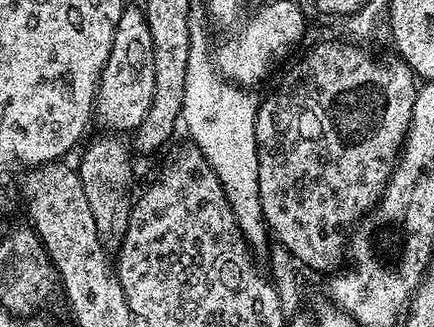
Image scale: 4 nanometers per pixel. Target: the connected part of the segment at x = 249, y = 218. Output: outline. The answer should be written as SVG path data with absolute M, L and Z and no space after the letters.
M191 18L191 47L188 57L181 122L186 125L189 140L199 147L203 157L218 175L230 203L239 230L254 253L265 254L270 246L270 231L262 211L258 191L257 107L259 96L219 73L212 58L212 42L202 20Z

